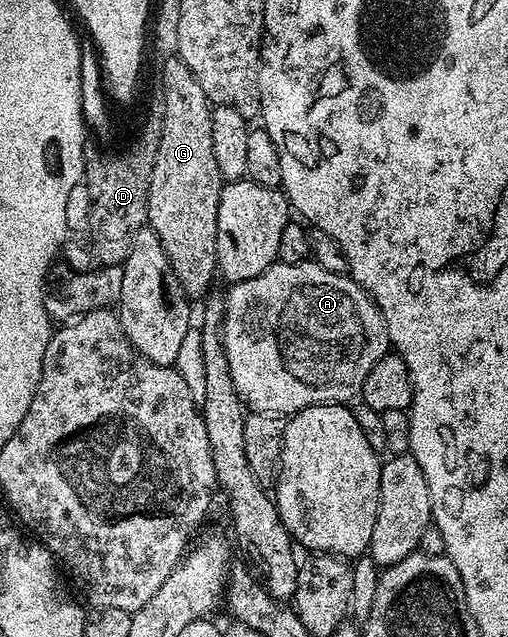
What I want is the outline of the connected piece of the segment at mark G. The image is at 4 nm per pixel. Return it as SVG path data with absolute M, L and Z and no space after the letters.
M177 55L170 57L162 64L162 111L163 137L160 138L159 150L156 151L155 164L151 168L150 185L147 187L148 227L158 236L163 247L166 260L173 270L183 292L187 297L205 297L210 283L216 280L218 255L216 254L216 218L220 206L220 194L224 181L216 166L216 158L212 155L212 118L210 99L204 94L200 82L188 70L183 60Z

